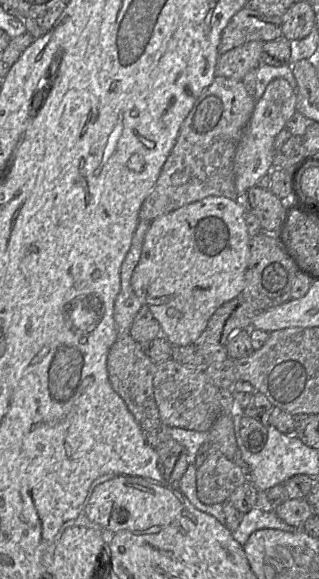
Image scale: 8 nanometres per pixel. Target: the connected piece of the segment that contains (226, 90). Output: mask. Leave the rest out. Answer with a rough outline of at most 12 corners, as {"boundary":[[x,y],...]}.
{"boundary":[[214,78],[182,123],[139,220],[237,198],[255,102]]}

